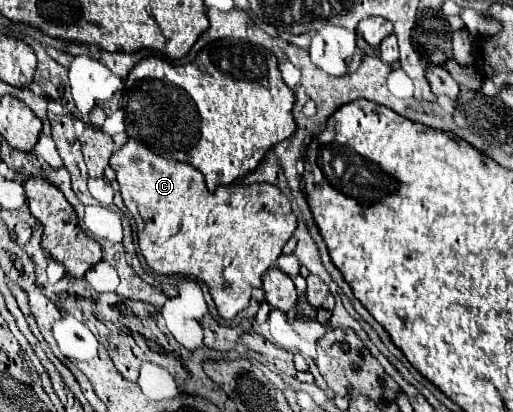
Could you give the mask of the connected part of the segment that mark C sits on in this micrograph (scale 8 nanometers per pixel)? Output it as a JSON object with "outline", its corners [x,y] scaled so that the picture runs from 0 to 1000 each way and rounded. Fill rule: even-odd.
{"outline":[[[250,337],[250,347],[214,381],[214,405],[226,415],[242,498],[265,536],[269,595],[285,643],[304,667],[355,667],[405,692],[421,750],[437,774],[456,774],[476,755],[487,740],[491,706],[511,697],[511,667],[534,648],[550,600],[577,556],[577,527],[558,473],[522,444],[429,454],[413,468],[402,459],[398,425],[382,405],[300,376],[261,337]]]}

